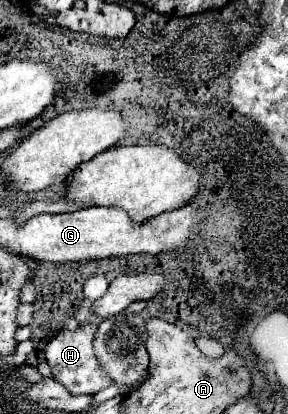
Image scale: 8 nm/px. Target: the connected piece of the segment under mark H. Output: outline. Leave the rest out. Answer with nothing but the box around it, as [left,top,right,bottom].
[44,321,110,395]

